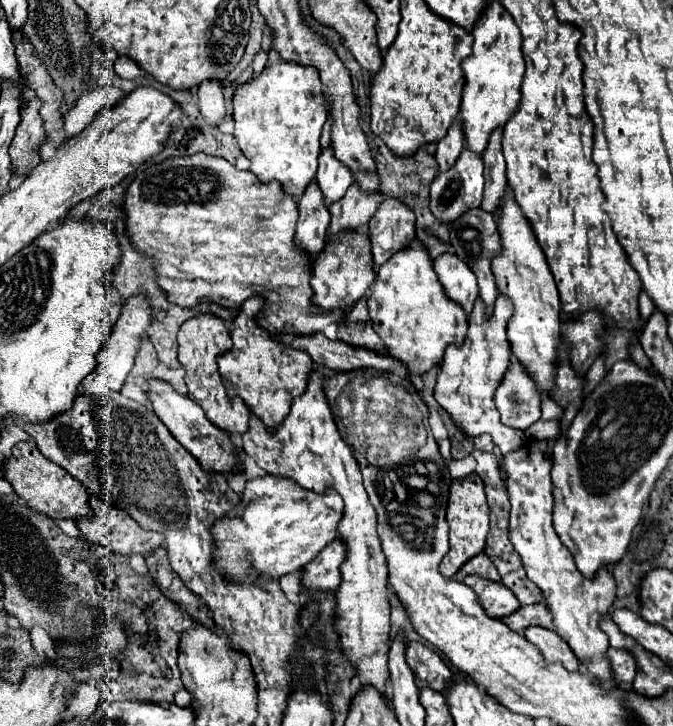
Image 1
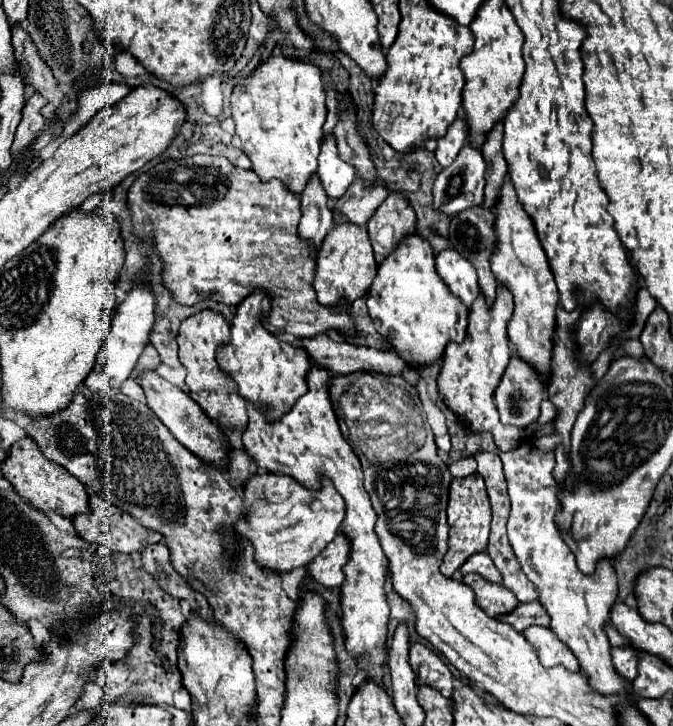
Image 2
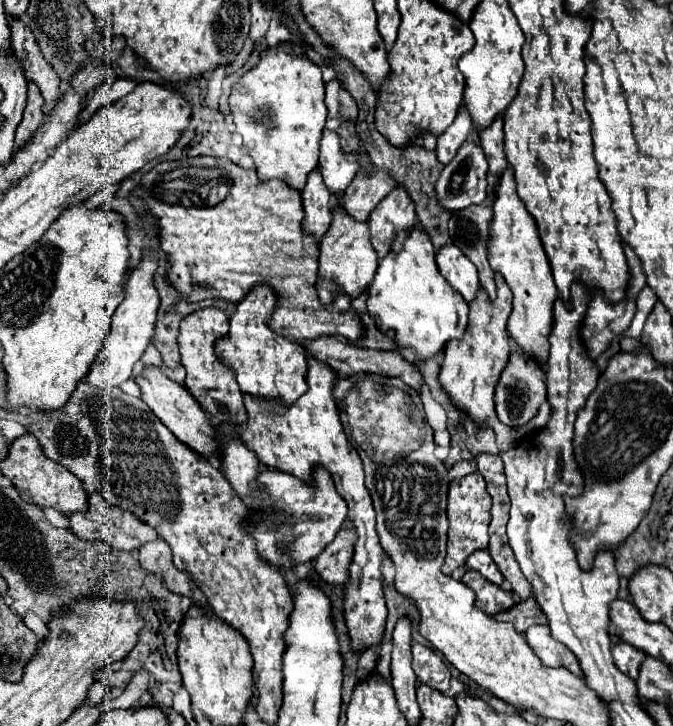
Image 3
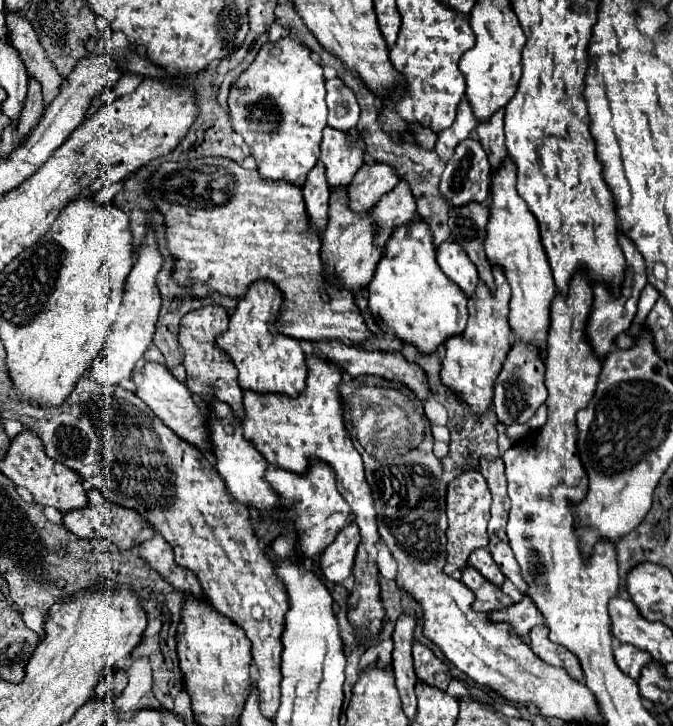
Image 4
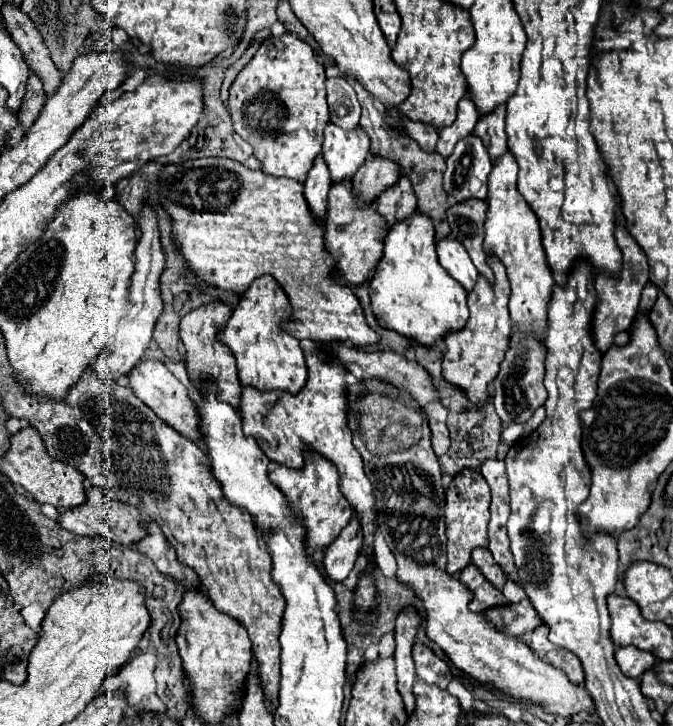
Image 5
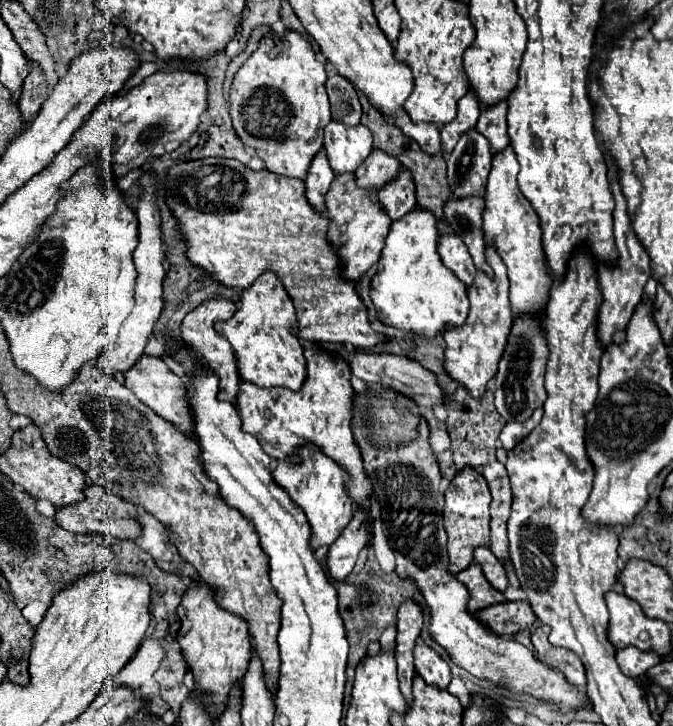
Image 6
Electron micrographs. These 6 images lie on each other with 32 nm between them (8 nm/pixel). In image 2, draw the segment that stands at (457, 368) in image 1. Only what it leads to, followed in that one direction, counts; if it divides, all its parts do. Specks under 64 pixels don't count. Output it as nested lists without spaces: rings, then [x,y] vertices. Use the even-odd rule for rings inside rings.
[[[498,288],[498,296],[492,306],[486,304],[484,296],[478,296],[470,308],[466,338],[462,344],[448,344],[438,376],[438,394],[448,410],[460,416],[470,432],[490,432],[500,452],[518,448],[524,440],[524,430],[504,426],[494,406],[494,390],[500,384],[500,378],[512,356],[506,336],[506,324],[512,316],[512,308],[512,296],[506,292],[506,288]]]

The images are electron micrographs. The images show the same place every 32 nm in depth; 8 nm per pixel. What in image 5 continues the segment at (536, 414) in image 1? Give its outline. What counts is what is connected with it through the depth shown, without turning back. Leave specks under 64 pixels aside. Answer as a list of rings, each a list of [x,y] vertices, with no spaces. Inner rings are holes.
[[[520,334],[512,336],[510,350],[506,352],[506,358],[500,364],[500,372],[494,380],[494,396],[492,396],[496,414],[504,424],[526,422],[534,414],[534,410],[546,402],[544,356],[546,356],[546,346],[540,348],[536,340],[524,340],[524,336]]]

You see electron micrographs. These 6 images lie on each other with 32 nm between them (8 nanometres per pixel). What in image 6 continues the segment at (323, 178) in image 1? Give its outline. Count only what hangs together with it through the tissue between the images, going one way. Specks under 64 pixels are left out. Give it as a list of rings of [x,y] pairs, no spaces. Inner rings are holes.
[[[332,120],[324,128],[324,150],[334,176],[356,172],[356,168],[372,152],[372,136],[362,124],[346,128],[344,124]]]

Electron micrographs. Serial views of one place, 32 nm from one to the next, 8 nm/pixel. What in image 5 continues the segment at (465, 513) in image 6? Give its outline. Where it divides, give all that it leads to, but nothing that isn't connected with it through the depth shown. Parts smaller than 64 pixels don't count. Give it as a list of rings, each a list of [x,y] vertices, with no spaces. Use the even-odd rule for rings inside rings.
[[[462,470],[454,476],[446,490],[446,536],[448,536],[448,564],[446,572],[454,574],[468,566],[470,552],[478,546],[488,546],[488,520],[490,520],[490,488],[478,470]]]

